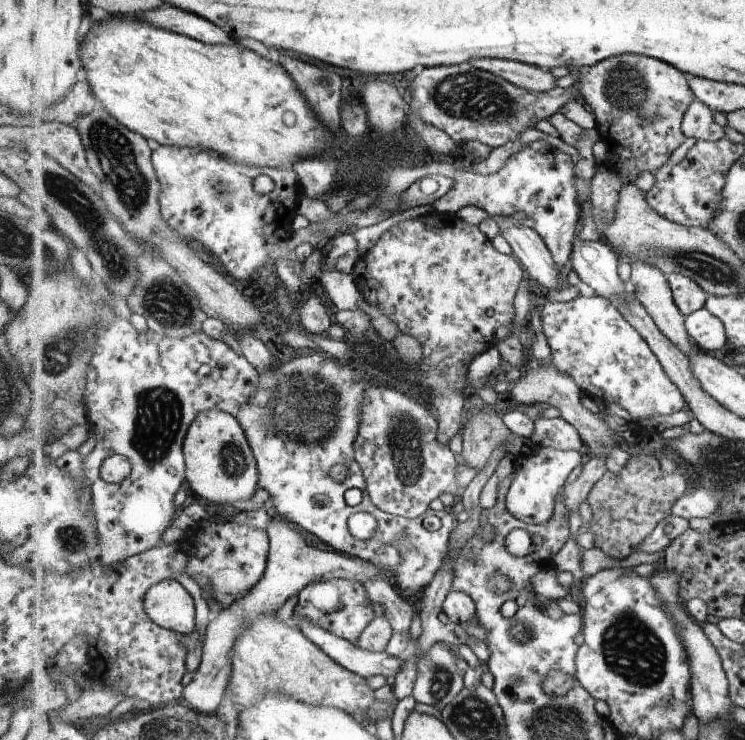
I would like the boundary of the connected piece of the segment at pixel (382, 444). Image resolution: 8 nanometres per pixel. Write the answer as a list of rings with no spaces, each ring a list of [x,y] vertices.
[[[393,384],[371,385],[366,390],[362,404],[362,419],[355,441],[357,462],[363,469],[366,485],[372,501],[383,511],[399,517],[414,519],[423,516],[431,506],[431,502],[442,492],[448,492],[459,500],[464,488],[460,488],[455,478],[455,468],[462,460],[449,450],[448,445],[442,445],[438,439],[440,422],[437,415],[418,404],[412,396],[407,396]]]

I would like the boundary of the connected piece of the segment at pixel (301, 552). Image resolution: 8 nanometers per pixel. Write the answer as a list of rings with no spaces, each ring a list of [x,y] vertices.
[[[270,512],[269,520],[267,521],[266,531],[270,538],[270,551],[268,554],[268,567],[266,568],[264,578],[257,583],[257,588],[253,589],[246,597],[241,597],[231,607],[221,610],[218,614],[211,617],[207,625],[206,640],[203,644],[202,658],[198,668],[195,670],[192,680],[184,688],[183,702],[193,707],[196,711],[202,713],[217,713],[219,704],[223,700],[225,688],[230,684],[232,678],[232,650],[236,640],[247,630],[250,623],[257,621],[264,615],[275,615],[275,612],[293,596],[299,596],[300,592],[307,588],[308,584],[315,581],[324,581],[331,579],[351,579],[363,582],[365,579],[374,579],[377,576],[385,576],[386,571],[375,566],[369,561],[359,557],[352,557],[339,551],[323,550],[317,546],[311,546],[305,536],[292,522],[289,522],[285,517],[279,514]]]

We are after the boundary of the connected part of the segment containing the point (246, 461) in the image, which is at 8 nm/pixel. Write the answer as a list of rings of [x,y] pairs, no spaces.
[[[212,408],[200,412],[184,440],[186,480],[198,500],[230,504],[250,499],[259,488],[260,469],[241,421],[231,413]]]

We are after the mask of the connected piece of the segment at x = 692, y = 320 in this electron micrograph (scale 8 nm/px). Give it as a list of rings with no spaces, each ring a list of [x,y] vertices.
[[[706,306],[686,317],[686,327],[691,339],[705,353],[717,356],[729,344],[724,322]]]

